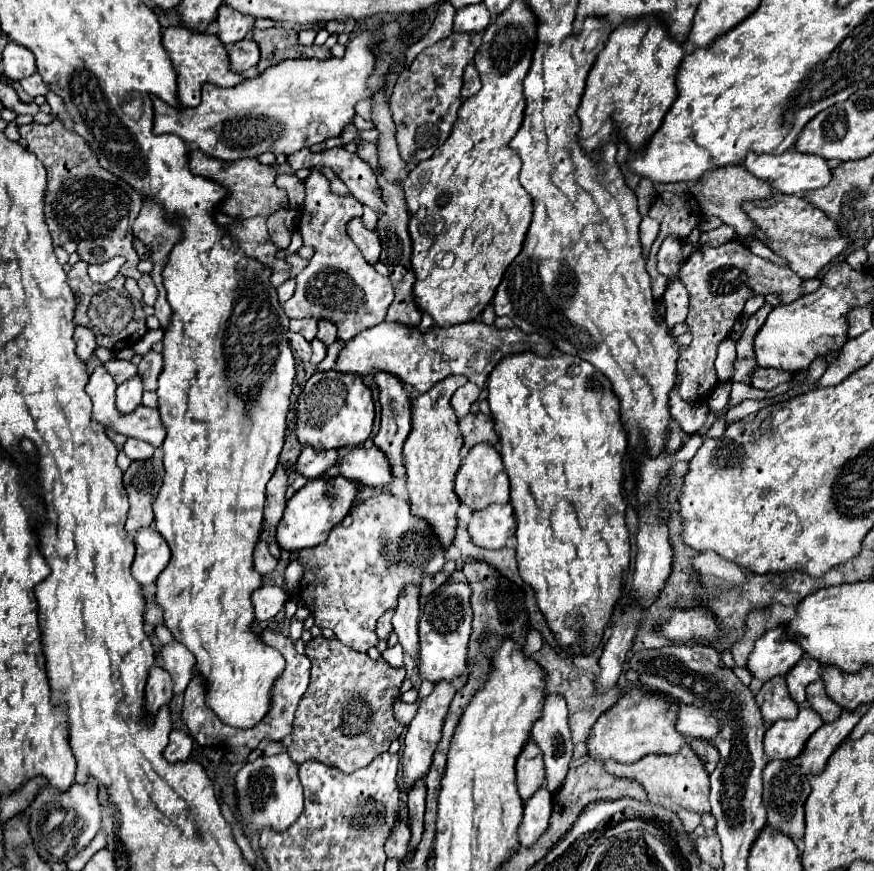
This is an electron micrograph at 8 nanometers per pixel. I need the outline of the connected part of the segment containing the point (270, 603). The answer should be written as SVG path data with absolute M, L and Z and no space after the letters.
M263 585L253 591L251 599L253 599L257 621L269 621L285 607L287 593L277 585Z

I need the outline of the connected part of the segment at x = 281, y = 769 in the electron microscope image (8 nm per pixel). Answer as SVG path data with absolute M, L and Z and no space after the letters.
M287 753L273 755L273 757L263 755L263 757L247 763L237 773L237 797L239 797L239 815L237 815L237 819L243 823L245 829L249 829L249 831L253 831L253 829L261 831L265 827L271 827L275 831L289 829L303 811L303 789L301 789L301 783L299 783L299 765L295 761L291 761L291 757Z

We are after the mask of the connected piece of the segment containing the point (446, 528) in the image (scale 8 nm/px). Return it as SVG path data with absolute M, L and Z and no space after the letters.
M449 375L443 381L439 381L431 391L425 391L421 395L411 395L411 433L403 447L411 511L413 515L433 525L445 549L453 543L457 527L459 499L453 491L453 481L461 465L459 451L463 447L463 437L457 427L457 415L453 413L451 407L451 397L465 383L467 379L463 375Z

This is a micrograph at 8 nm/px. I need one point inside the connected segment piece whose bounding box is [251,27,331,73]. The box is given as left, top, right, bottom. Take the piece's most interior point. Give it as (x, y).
(277, 44)

